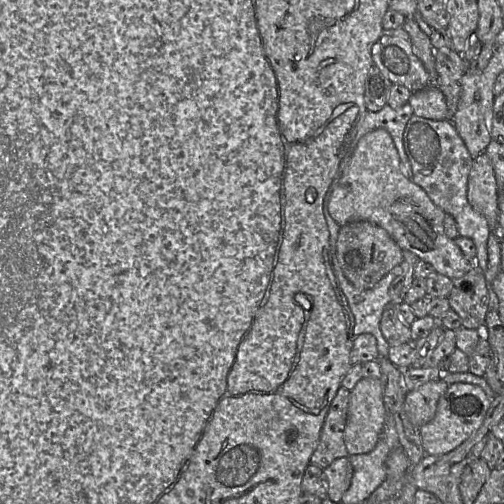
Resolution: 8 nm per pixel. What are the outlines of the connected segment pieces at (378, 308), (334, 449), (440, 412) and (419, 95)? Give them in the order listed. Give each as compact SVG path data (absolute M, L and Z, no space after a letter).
M329 192L325 196L324 204L323 204L323 213L326 219L328 231L329 231L329 243L330 243L330 250L331 250L331 264L333 266L333 271L335 278L338 282L338 285L345 295L348 306L354 316L354 328L353 328L353 335L354 337L363 334L369 333L372 334L377 341L377 350L380 357L388 357L389 347L387 340L383 336L380 328L380 322L382 313L384 311L385 306L390 303L390 296L389 296L389 287L392 281L399 275L402 274L402 268L400 265L395 266L391 269L373 288L367 290L359 290L355 288L344 276L340 264L337 258L337 249L336 249L336 242L338 233L340 230L340 226L333 220L331 215L329 214L328 210L328 201L329 201Z
M340 386L325 417L320 440L313 452L310 463L322 469L334 460L348 457L344 442L350 391Z
M456 382L439 398L434 418L419 428L425 455L442 455L456 449L482 425L492 400L474 384Z
M431 84L412 93L408 102L417 116L433 120L447 119L446 99L436 85Z

